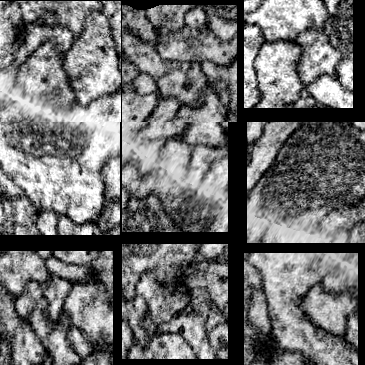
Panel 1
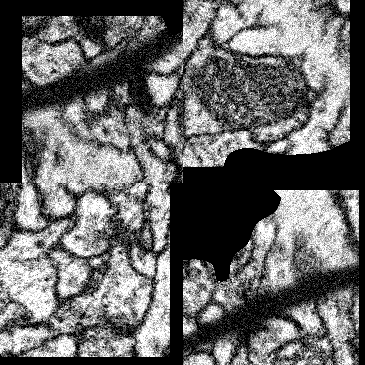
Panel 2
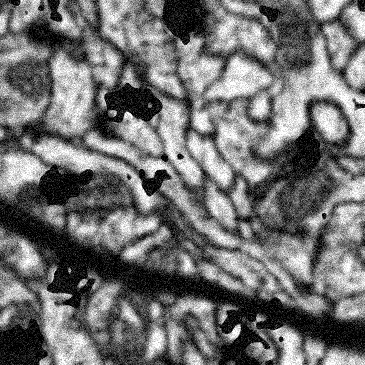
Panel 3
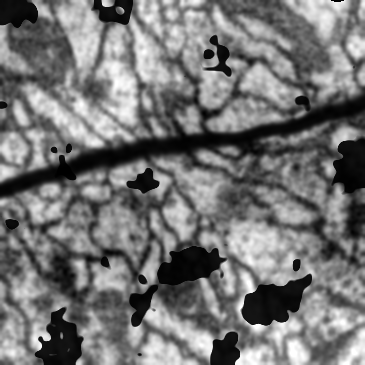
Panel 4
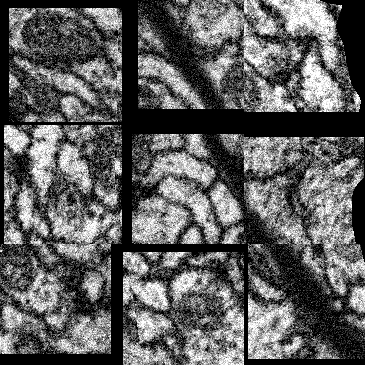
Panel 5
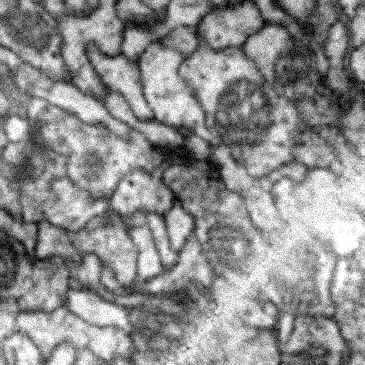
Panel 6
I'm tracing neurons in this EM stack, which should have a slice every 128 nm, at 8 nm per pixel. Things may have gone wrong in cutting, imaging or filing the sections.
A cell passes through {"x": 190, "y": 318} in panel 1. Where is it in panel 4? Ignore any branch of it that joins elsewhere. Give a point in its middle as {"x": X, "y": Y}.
{"x": 213, "y": 305}

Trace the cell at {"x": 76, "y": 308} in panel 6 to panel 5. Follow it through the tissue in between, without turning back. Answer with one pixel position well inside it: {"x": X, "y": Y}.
{"x": 153, "y": 292}

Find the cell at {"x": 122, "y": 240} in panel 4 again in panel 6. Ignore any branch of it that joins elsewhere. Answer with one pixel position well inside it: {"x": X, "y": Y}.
{"x": 108, "y": 236}

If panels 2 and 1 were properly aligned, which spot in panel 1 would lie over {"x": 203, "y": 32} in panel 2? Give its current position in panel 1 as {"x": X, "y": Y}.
{"x": 217, "y": 173}

